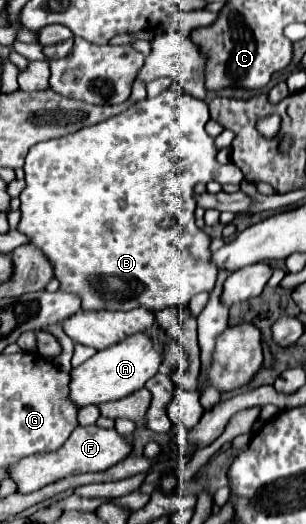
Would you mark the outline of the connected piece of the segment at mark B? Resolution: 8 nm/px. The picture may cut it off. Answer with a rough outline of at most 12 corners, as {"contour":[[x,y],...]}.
{"contour":[[179,83],[37,143],[19,231],[85,311],[215,285]]}

